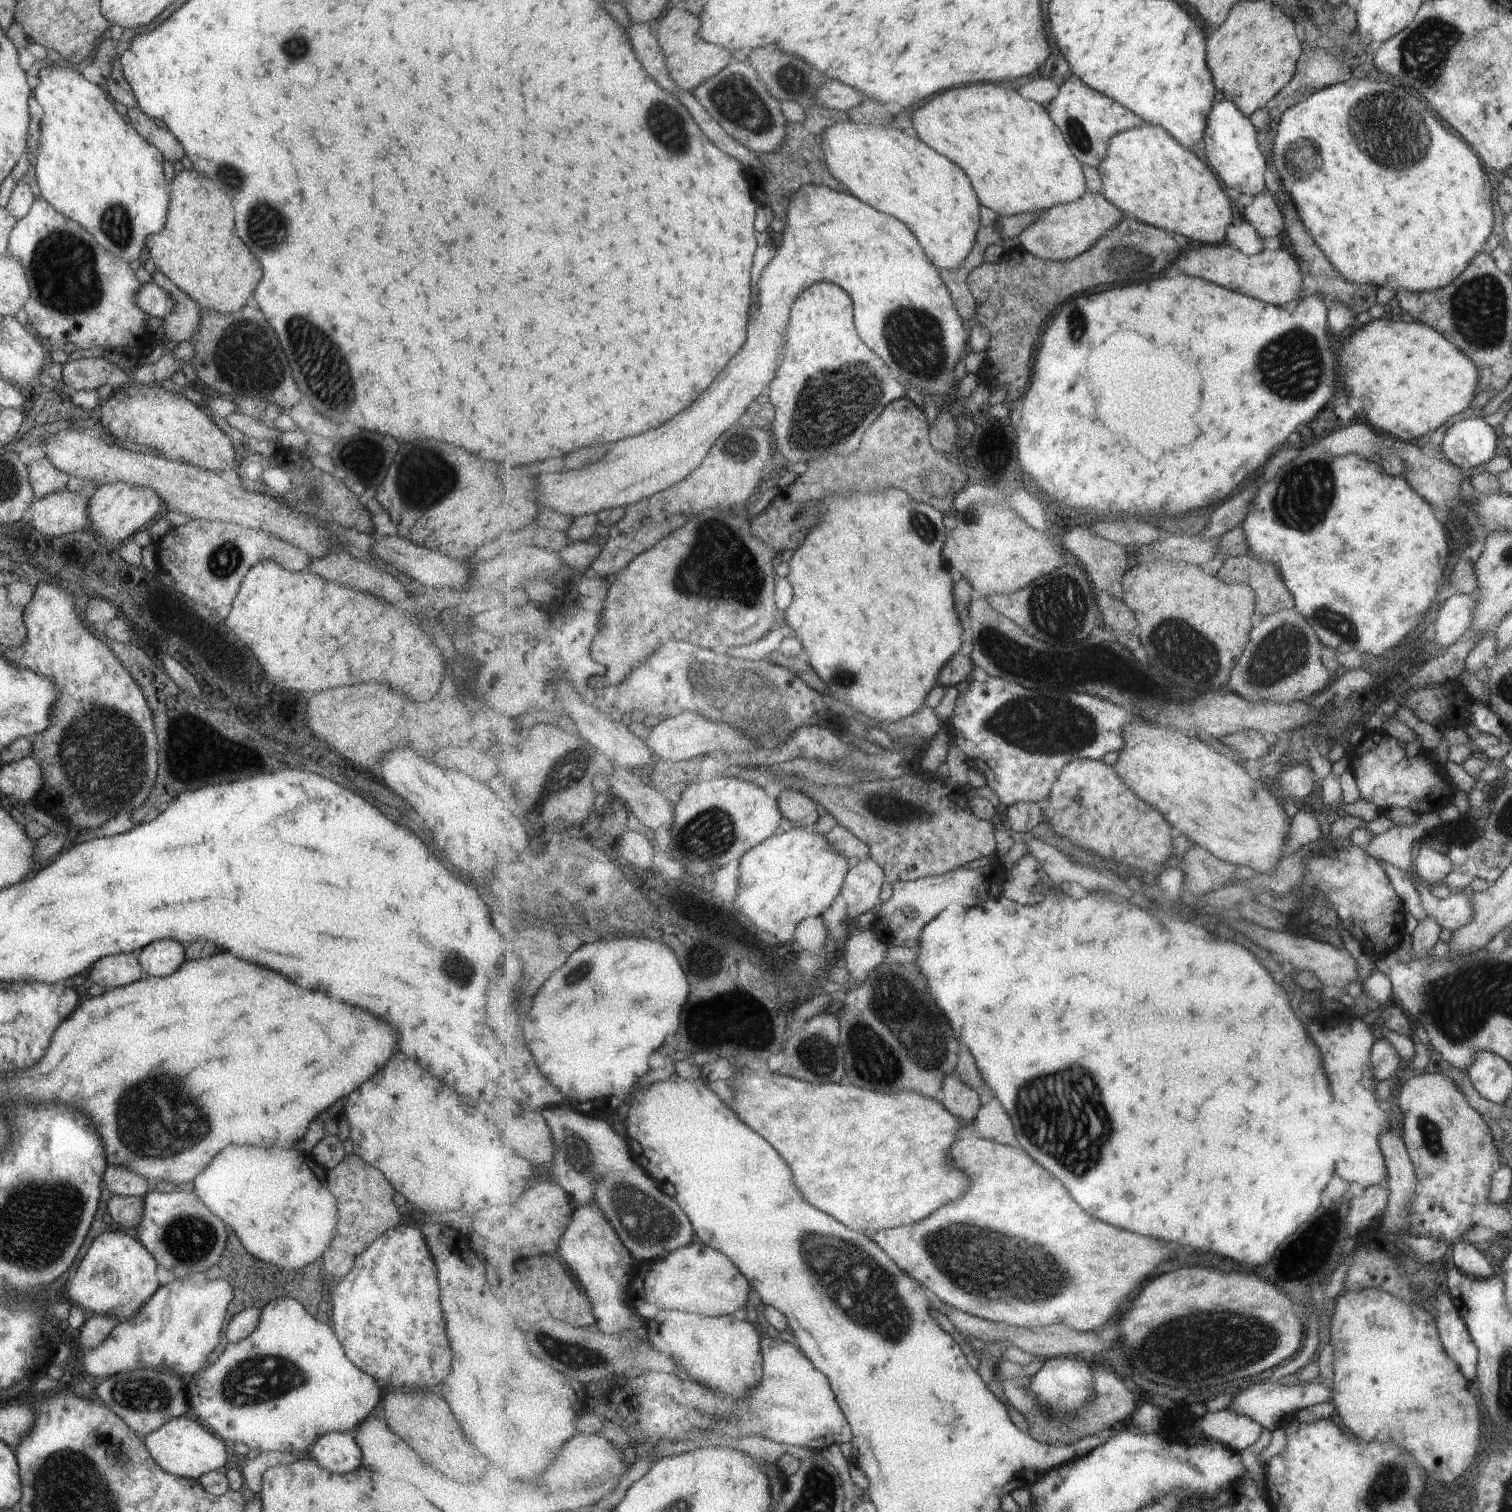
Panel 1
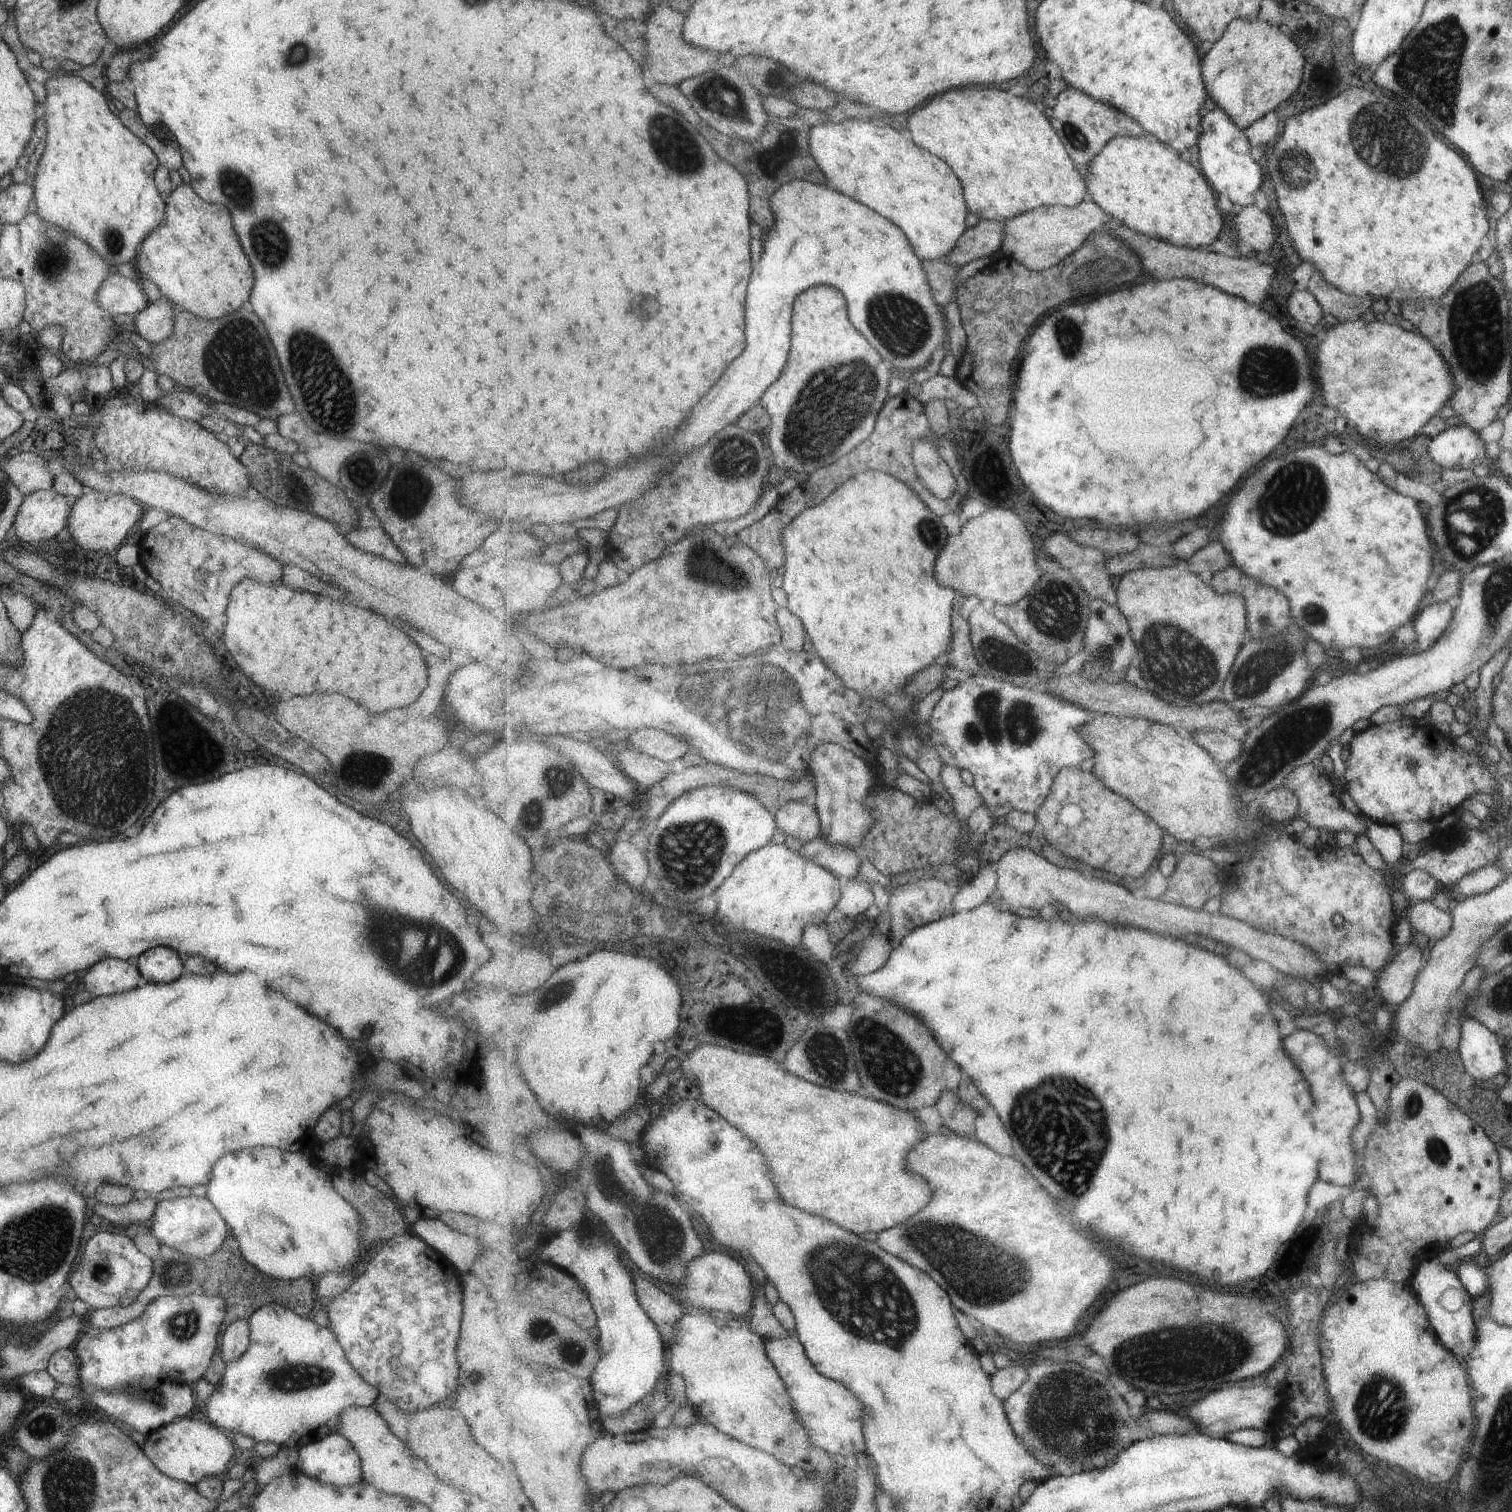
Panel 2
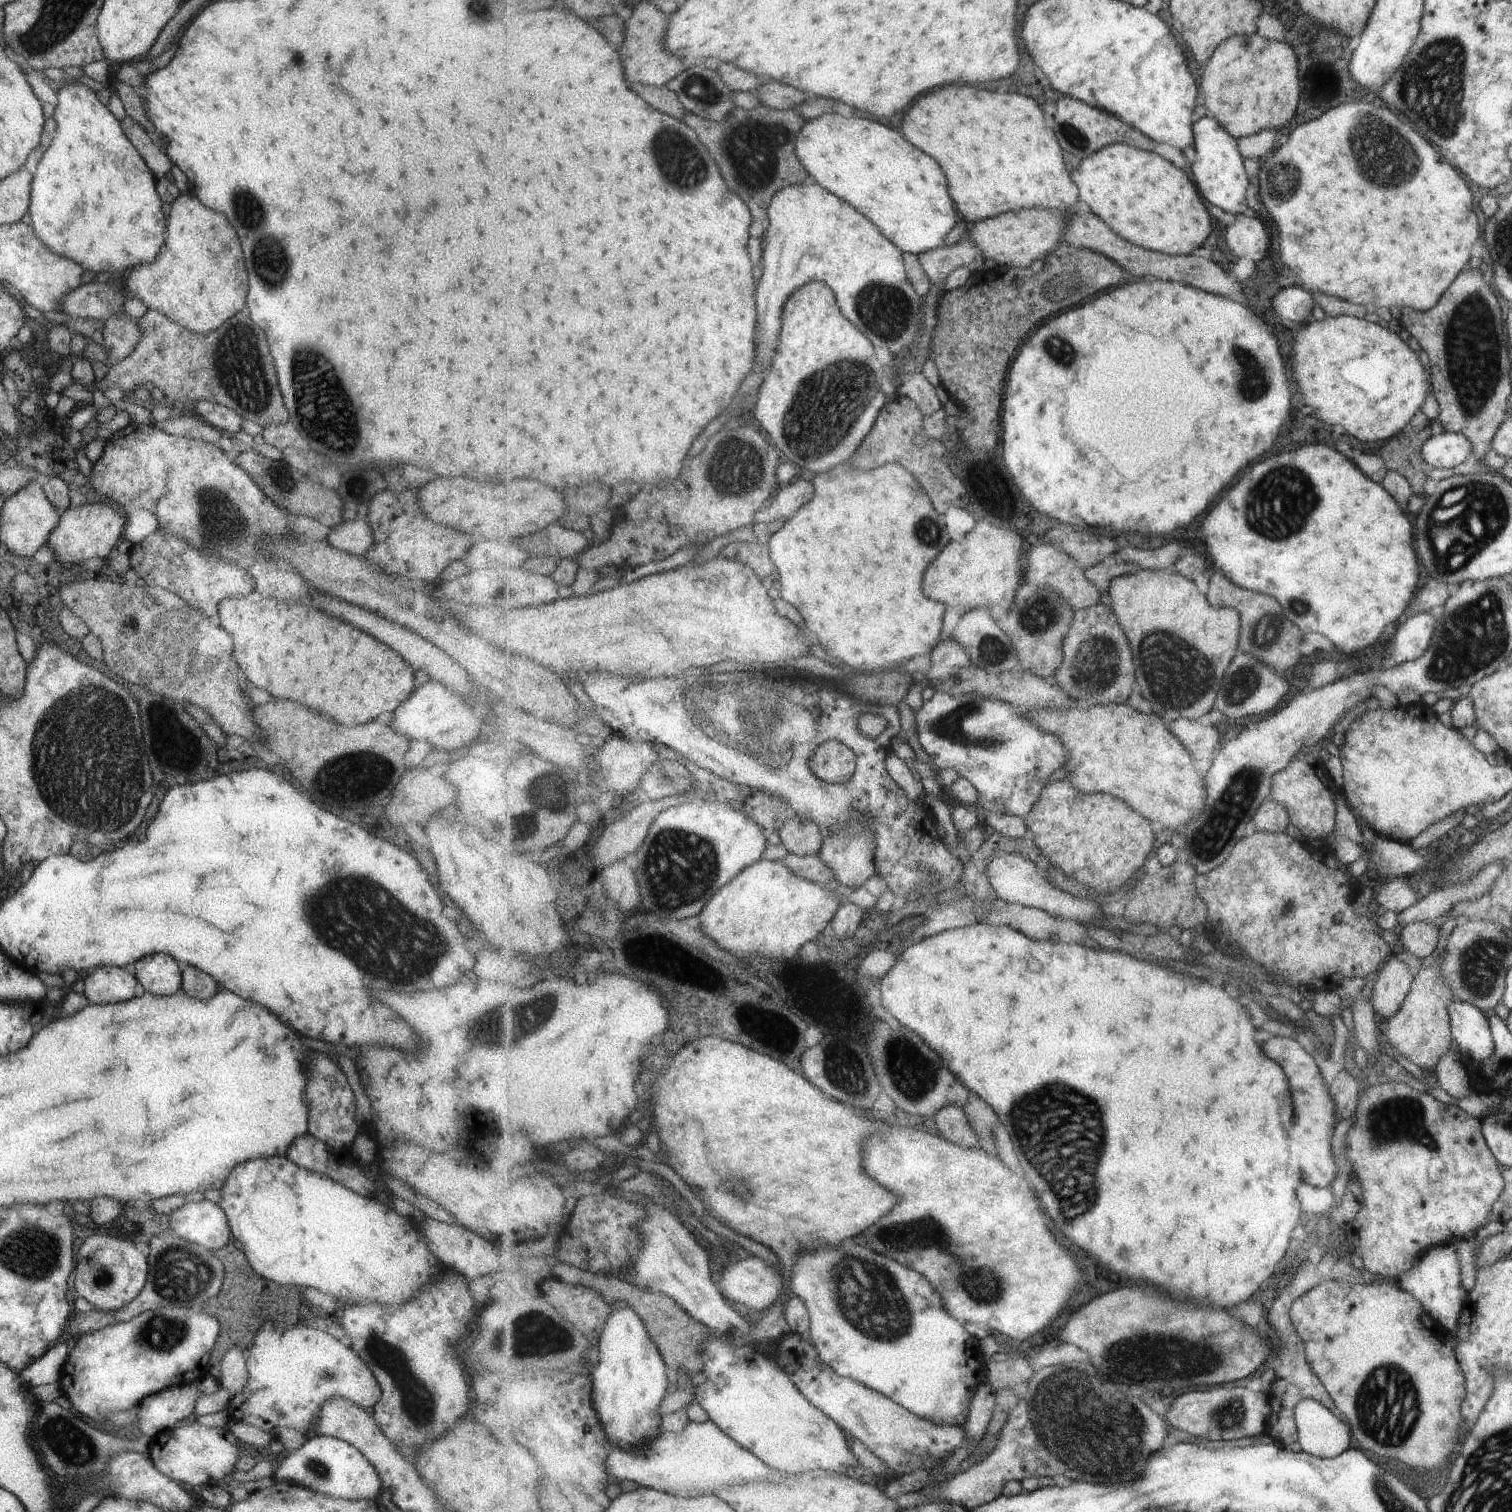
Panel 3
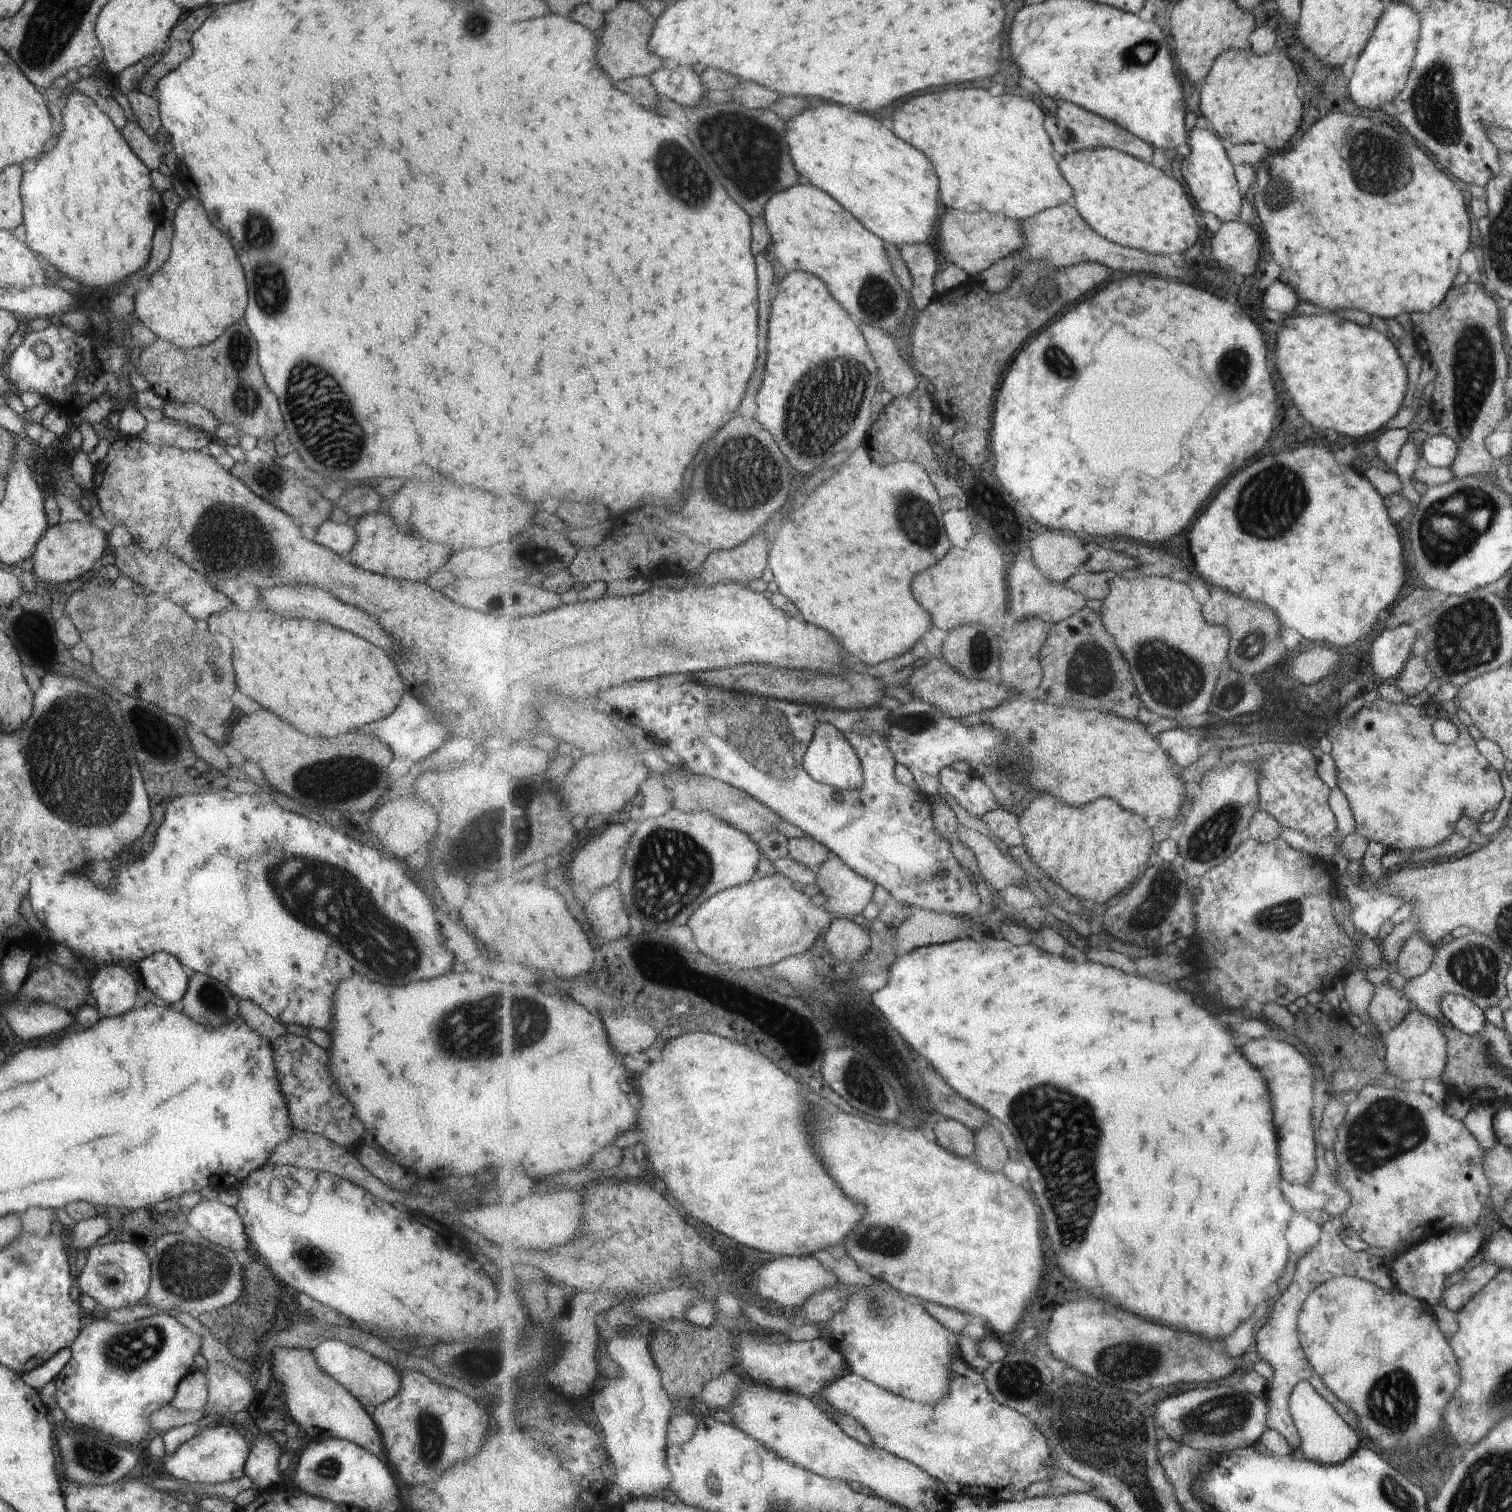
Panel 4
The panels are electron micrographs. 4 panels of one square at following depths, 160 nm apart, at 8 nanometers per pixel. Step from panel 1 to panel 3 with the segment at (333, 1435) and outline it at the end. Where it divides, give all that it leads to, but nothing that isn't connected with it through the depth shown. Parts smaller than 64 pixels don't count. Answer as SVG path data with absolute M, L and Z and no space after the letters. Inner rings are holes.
M314 1433L308 1435L306 1442L297 1451L284 1455L273 1476L275 1480L287 1480L332 1498L377 1500L379 1494L379 1478L357 1448L343 1440Z

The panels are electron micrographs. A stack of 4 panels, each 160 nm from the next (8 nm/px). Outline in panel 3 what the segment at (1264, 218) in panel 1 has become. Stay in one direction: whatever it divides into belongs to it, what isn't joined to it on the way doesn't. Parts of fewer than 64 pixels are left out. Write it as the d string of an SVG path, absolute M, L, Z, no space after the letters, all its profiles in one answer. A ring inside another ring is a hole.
M1239 214L1233 224L1229 224L1225 234L1229 251L1238 258L1247 258L1254 263L1261 262L1271 246L1268 228L1258 214Z

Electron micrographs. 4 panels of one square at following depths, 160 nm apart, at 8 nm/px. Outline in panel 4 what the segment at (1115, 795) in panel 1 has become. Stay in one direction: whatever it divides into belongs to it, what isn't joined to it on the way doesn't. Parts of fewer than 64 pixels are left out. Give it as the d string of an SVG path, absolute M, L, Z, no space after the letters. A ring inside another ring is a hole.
M1035 797L1024 809L1020 818L1021 831L1025 834L1025 848L1027 848L1027 852L1031 854L1031 857L1035 862L1037 862L1038 866L1041 866L1042 870L1045 870L1045 873L1048 876L1051 876L1053 880L1057 880L1059 882L1059 878L1061 878L1061 886L1065 888L1065 890L1069 890L1071 894L1077 894L1077 899L1081 898L1083 903L1093 902L1093 904L1102 904L1102 905L1110 905L1116 900L1120 899L1123 894L1126 894L1131 886L1133 886L1137 882L1137 878L1145 873L1145 866L1147 866L1147 862L1149 862L1149 858L1151 858L1151 852L1153 852L1153 832L1151 832L1151 828L1149 828L1149 824L1139 816L1139 814L1131 814L1131 812L1127 812L1127 810L1123 810L1121 806L1119 806L1119 802L1117 800L1111 800L1111 798L1101 798L1101 800L1097 800L1097 802L1093 802L1093 804L1087 804L1087 806L1081 806L1081 808L1077 808L1077 806L1065 806L1065 804L1061 804L1061 802L1057 802L1057 800L1053 800L1053 798L1043 798L1043 797Z

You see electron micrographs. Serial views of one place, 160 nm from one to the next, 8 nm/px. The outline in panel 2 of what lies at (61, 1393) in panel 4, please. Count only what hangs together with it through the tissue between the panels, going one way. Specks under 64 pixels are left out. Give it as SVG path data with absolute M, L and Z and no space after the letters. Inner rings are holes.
M201 1290L185 1296L159 1296L153 1298L143 1312L129 1323L111 1329L85 1329L74 1348L78 1359L77 1378L101 1391L113 1391L137 1378L170 1379L192 1386L203 1376L217 1348L217 1331L225 1314L225 1306L225 1300L219 1294L205 1294Z

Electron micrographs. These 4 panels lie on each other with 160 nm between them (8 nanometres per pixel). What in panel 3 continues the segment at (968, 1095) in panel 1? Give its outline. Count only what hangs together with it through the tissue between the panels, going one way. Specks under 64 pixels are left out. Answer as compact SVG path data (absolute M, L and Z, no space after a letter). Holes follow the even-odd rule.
M949 1104L933 1117L933 1131L938 1136L963 1146L963 1148L976 1148L979 1138L971 1128L971 1122L963 1108L957 1104Z

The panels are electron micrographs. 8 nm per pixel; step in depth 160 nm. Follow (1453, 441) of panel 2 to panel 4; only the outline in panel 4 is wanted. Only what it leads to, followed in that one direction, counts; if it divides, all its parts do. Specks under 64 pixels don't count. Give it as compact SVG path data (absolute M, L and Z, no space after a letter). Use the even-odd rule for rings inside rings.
M1443 434L1429 435L1421 444L1420 462L1429 467L1450 468L1457 456L1455 442Z

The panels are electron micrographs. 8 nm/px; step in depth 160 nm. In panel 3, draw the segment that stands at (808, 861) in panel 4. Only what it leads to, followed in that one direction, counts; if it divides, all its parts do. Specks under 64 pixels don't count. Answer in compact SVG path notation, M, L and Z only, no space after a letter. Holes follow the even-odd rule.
M795 815L783 821L779 835L782 843L790 853L809 855L821 853L825 834L817 824Z

